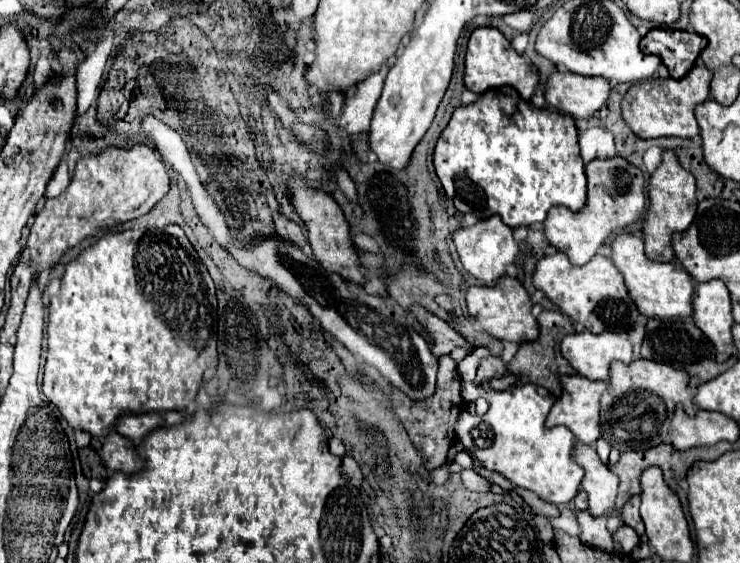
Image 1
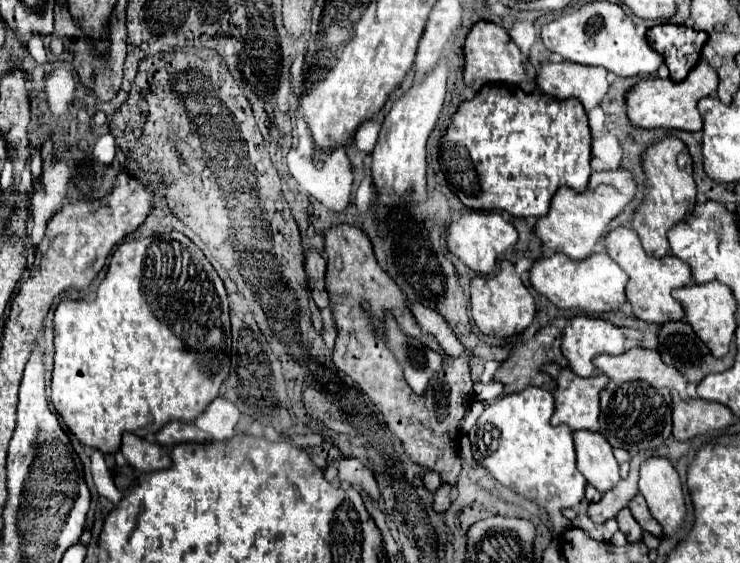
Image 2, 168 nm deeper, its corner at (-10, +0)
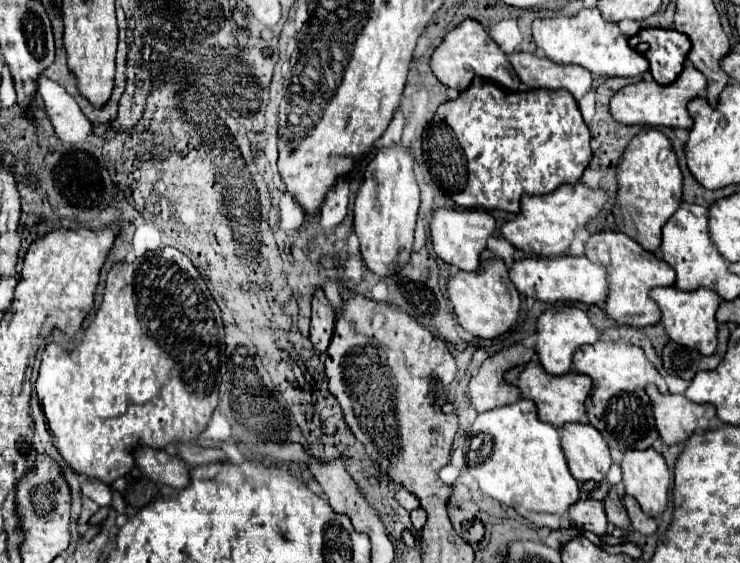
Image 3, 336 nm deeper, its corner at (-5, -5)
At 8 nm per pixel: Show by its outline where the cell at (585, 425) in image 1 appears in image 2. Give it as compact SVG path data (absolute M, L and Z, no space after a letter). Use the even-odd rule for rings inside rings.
M549 364L545 366L545 372L549 372L559 388L555 392L555 414L551 418L551 424L567 424L571 430L591 430L591 432L599 432L599 394L601 390L607 386L609 378L605 374L595 374L589 378L581 378L577 374L573 374L569 368L561 368L557 364Z

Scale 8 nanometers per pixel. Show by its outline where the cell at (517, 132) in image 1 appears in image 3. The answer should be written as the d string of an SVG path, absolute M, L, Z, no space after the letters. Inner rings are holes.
M474 79L454 101L442 103L422 135L422 155L434 183L464 209L502 209L518 213L522 195L546 195L564 183L578 183L592 159L590 133L568 91L506 91L492 81Z

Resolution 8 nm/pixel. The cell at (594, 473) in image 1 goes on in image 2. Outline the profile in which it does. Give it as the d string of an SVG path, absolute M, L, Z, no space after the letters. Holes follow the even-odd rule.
M587 430L573 432L573 440L577 450L577 470L601 494L611 490L621 476L609 442L599 432Z

